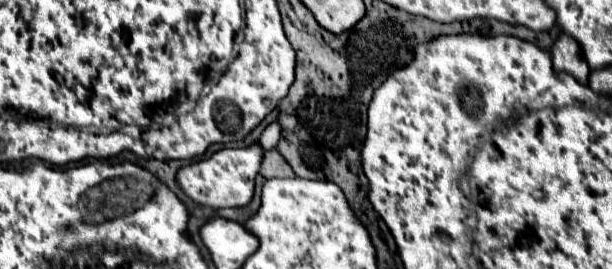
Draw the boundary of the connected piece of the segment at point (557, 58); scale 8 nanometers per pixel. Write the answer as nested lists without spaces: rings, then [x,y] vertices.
[[[560,35],[558,41],[550,49],[550,55],[552,55],[552,63],[554,63],[556,71],[570,73],[580,83],[586,85],[588,75],[590,75],[590,67],[586,63],[584,53],[582,53],[580,45],[576,43],[576,39],[572,39],[568,35]]]

